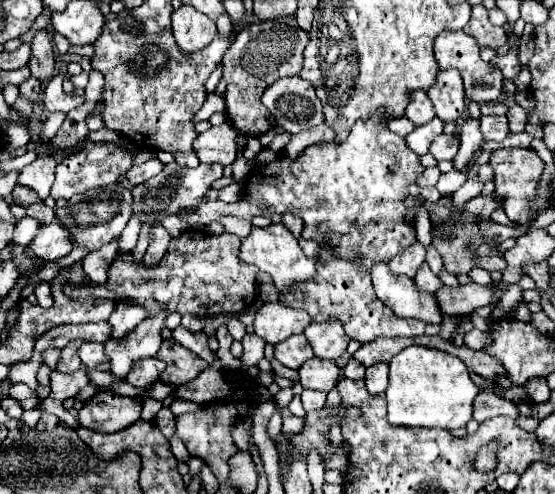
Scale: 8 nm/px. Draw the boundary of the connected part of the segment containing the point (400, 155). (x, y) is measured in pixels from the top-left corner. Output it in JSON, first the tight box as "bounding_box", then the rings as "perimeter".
{"bounding_box":[227,116,425,272],"perimeter":[[[373,116],[367,122],[355,122],[349,138],[343,144],[319,144],[307,148],[297,160],[279,156],[275,162],[263,166],[259,176],[247,180],[245,198],[231,204],[227,214],[251,220],[253,216],[275,218],[285,213],[295,212],[305,222],[305,234],[319,243],[328,243],[331,256],[347,262],[357,262],[367,272],[373,264],[389,262],[393,256],[401,254],[415,244],[415,228],[405,218],[407,206],[405,198],[409,196],[409,186],[415,184],[417,176],[425,168],[419,162],[419,156],[411,152],[405,144],[405,138],[393,134],[379,116]]]}

